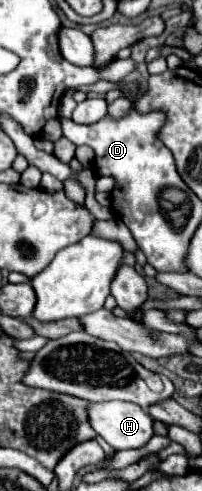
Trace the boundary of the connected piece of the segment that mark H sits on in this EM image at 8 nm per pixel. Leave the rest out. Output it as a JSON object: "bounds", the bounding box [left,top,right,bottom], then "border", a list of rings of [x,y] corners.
{"bounds":[88,403,154,451],"border":[[[92,403],[88,415],[96,433],[116,451],[144,447],[154,435],[154,419],[136,403]]]}

